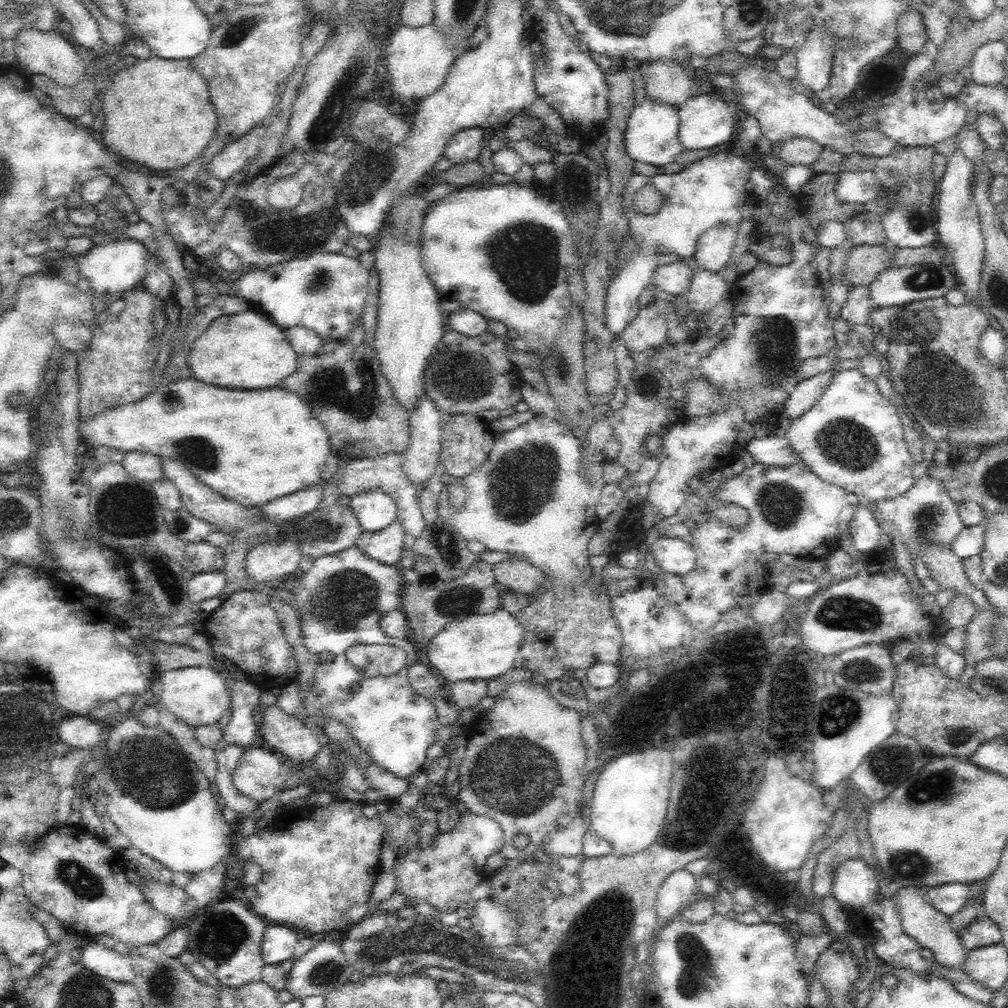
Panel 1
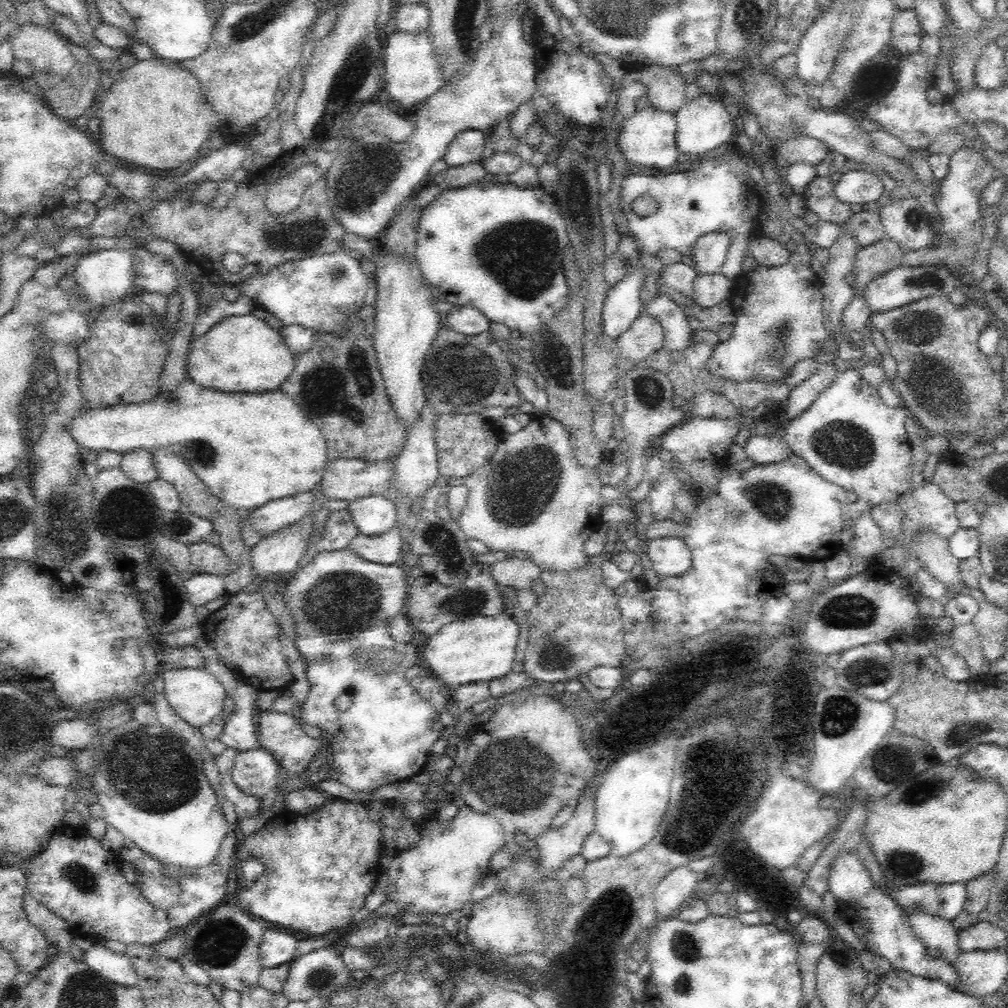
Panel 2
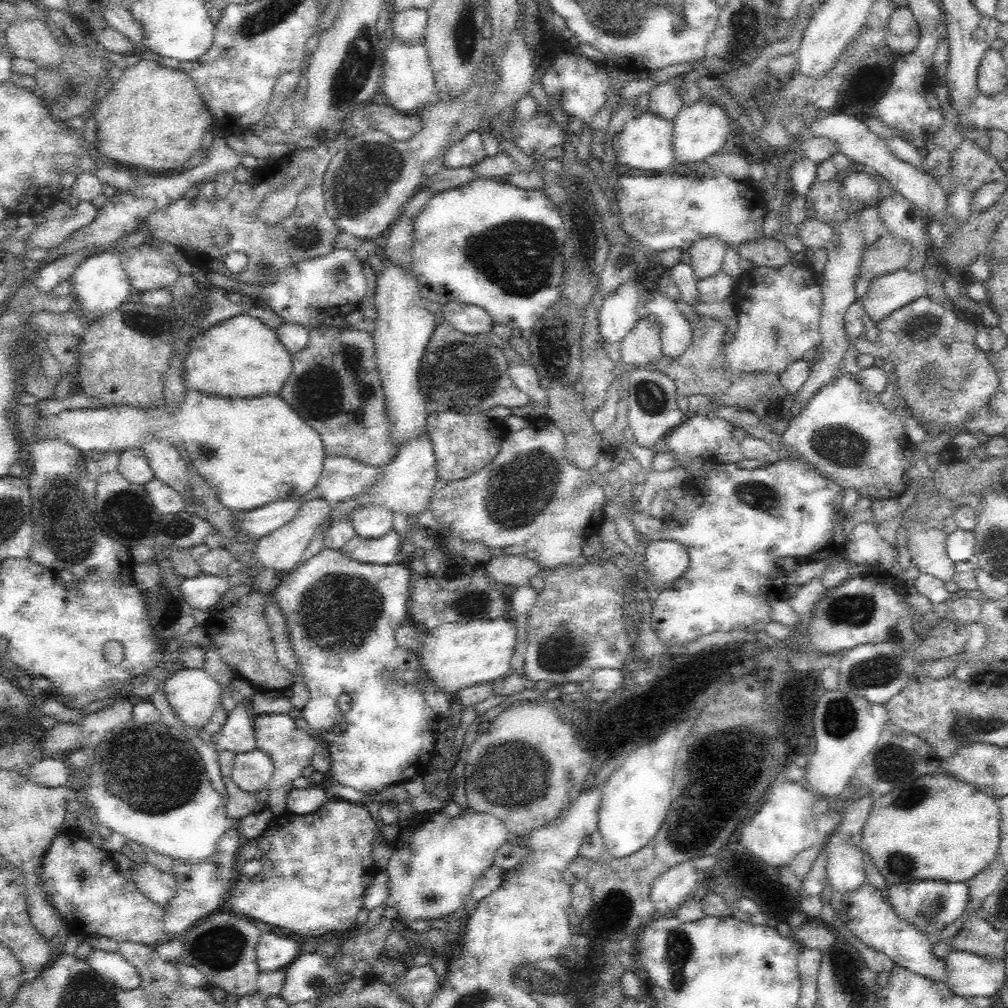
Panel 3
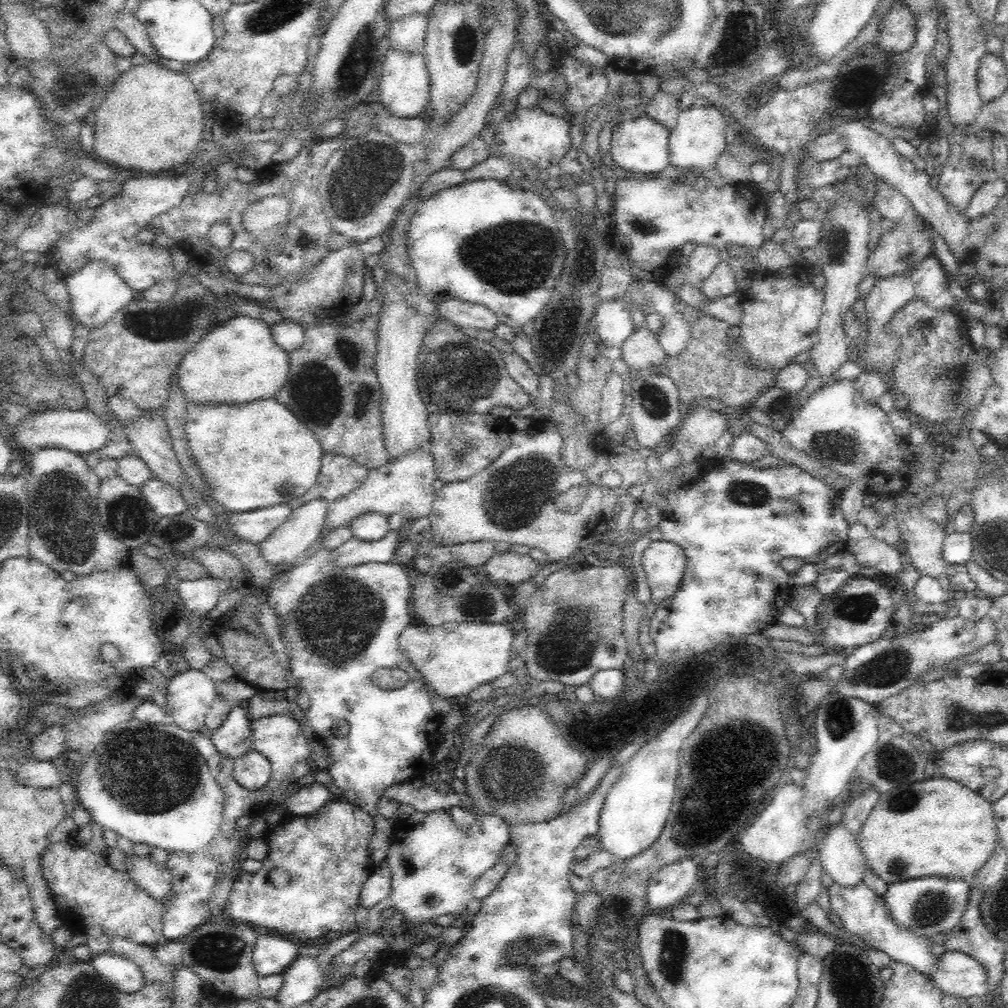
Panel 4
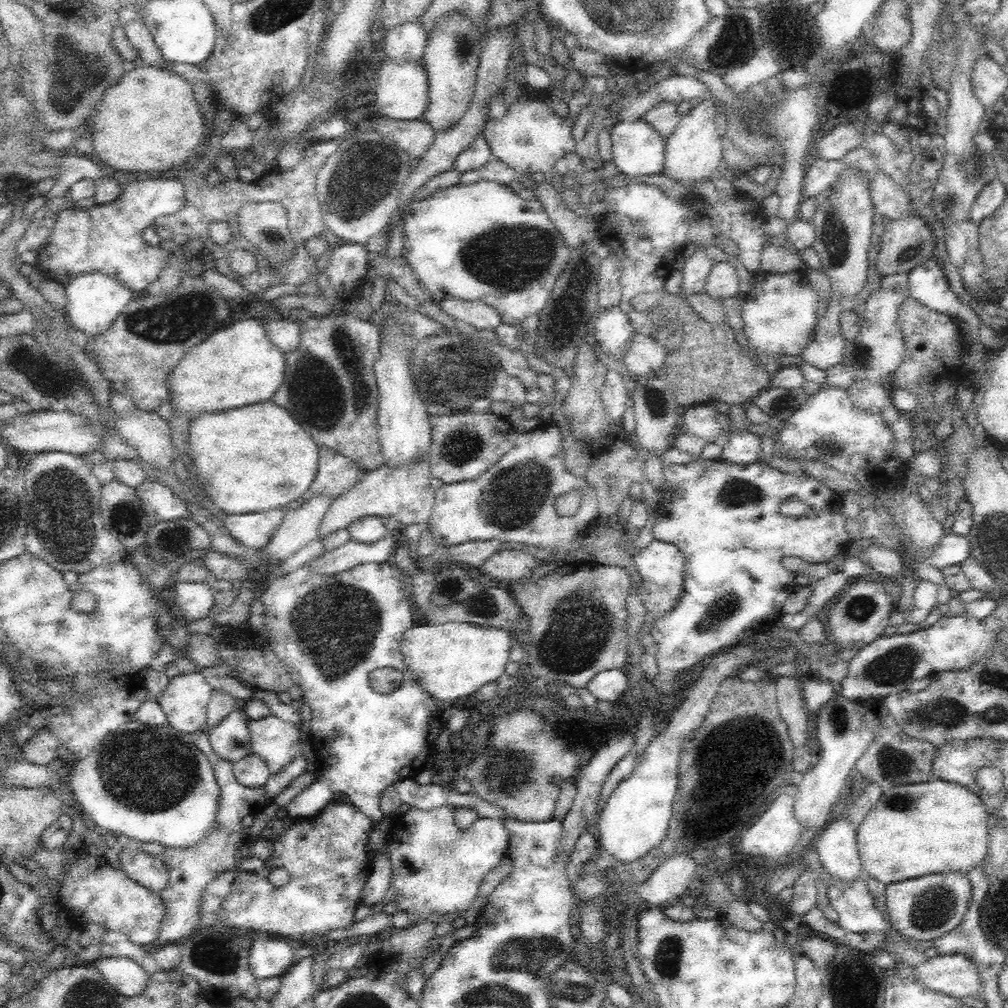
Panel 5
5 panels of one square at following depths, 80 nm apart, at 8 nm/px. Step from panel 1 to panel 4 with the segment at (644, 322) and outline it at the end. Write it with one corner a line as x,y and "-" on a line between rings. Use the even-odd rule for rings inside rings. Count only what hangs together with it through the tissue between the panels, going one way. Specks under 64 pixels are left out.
646,326
636,328
620,347
621,357
633,373
647,373
662,367
667,354
659,343
657,333

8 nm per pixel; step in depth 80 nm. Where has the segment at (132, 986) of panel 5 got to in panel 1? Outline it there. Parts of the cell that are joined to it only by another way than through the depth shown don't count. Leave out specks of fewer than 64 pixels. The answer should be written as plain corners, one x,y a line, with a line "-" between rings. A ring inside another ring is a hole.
90,941
81,951
82,967
117,983
133,983
136,972
131,964
131,956
115,952
103,945

